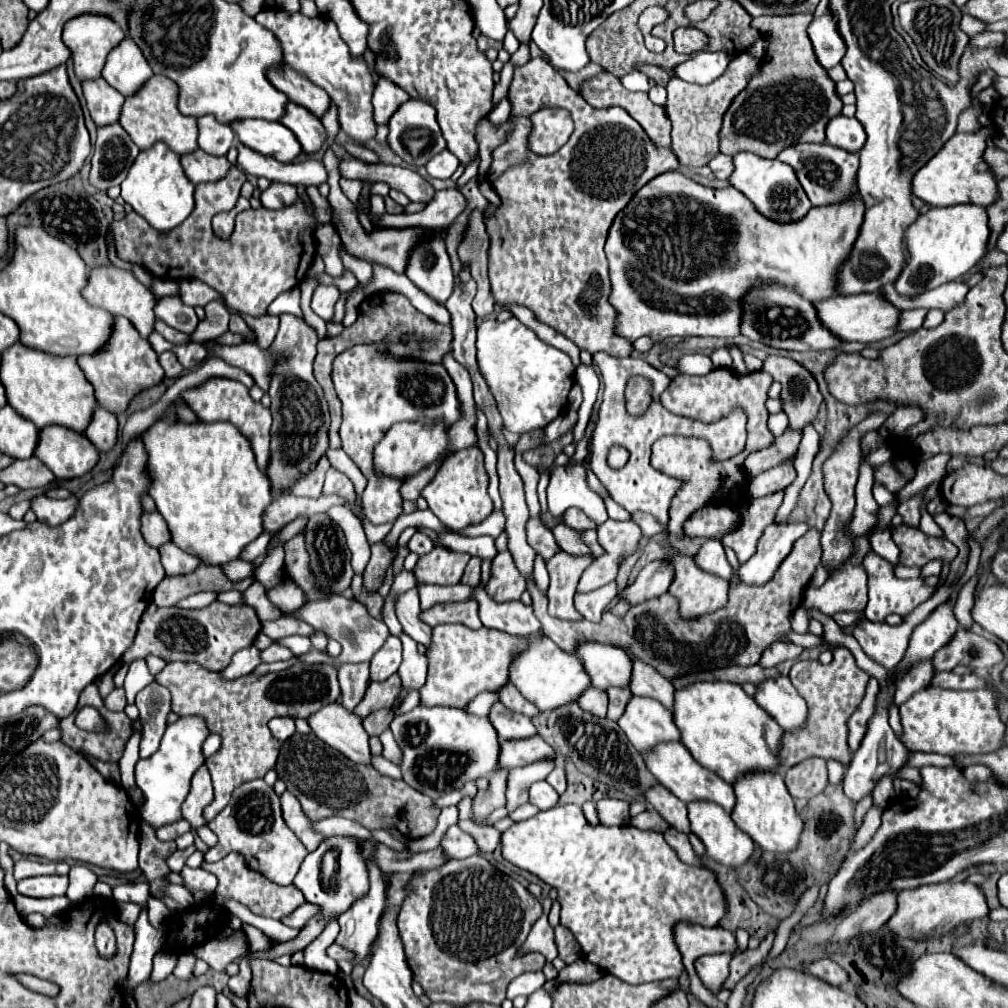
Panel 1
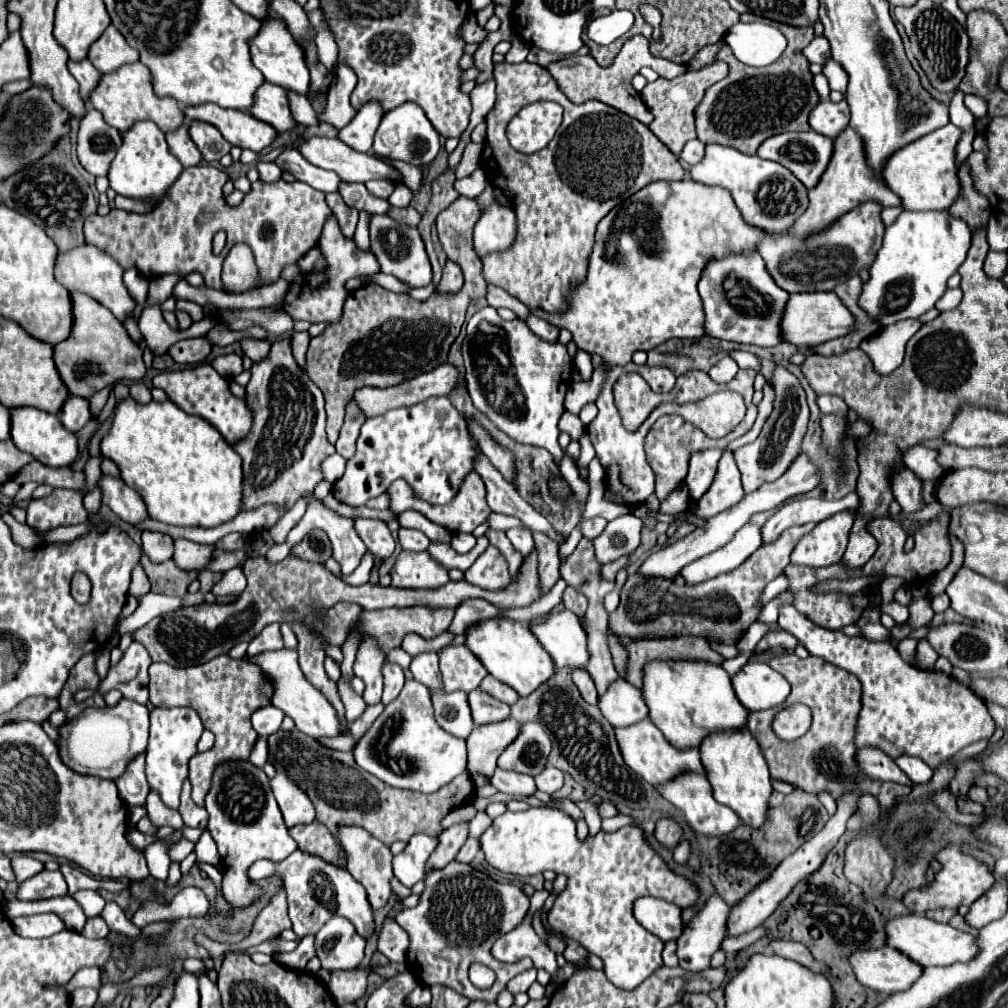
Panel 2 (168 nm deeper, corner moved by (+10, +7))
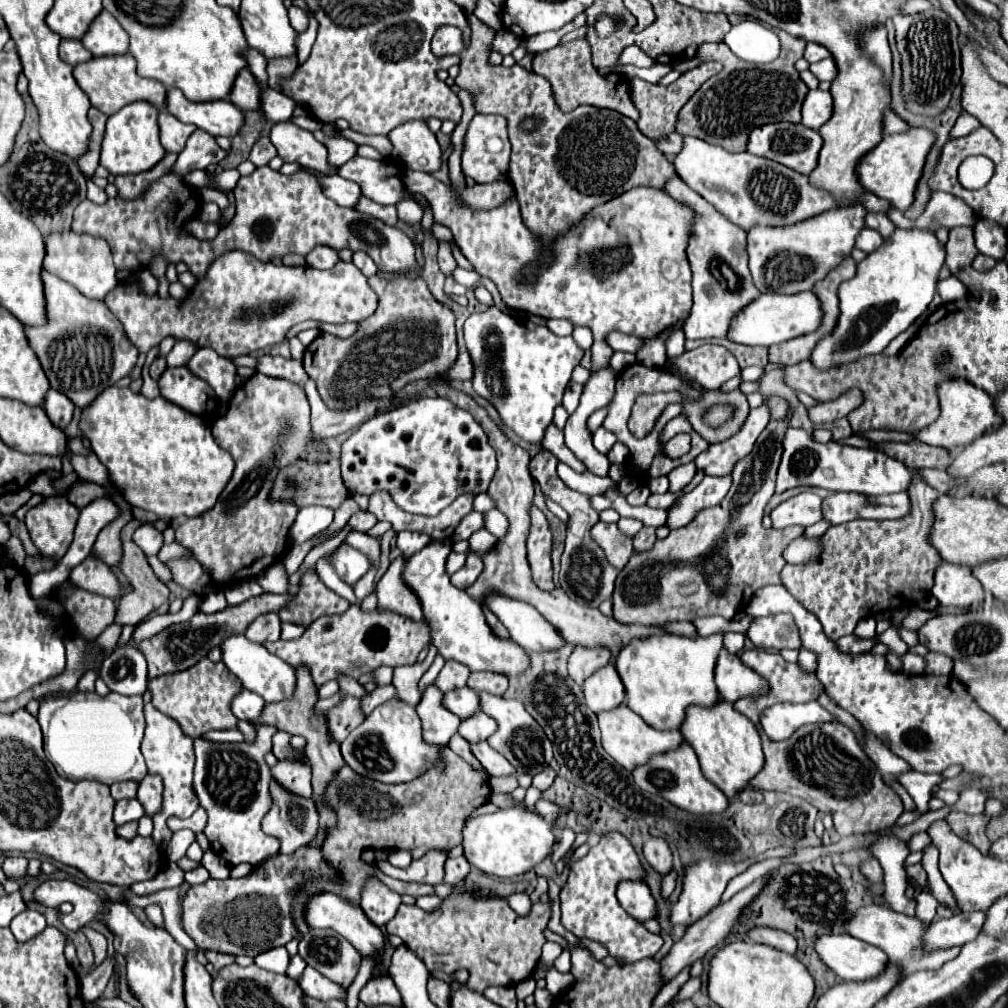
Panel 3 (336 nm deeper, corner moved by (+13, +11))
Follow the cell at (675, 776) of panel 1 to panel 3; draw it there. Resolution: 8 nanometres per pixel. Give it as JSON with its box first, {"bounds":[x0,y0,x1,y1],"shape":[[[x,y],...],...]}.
{"bounds":[599,706,683,770],"shape":[[[619,706],[617,710],[599,714],[599,728],[601,728],[605,752],[627,770],[635,770],[637,766],[647,764],[655,754],[665,754],[665,752],[675,750],[683,744],[683,734],[681,732],[677,732],[677,730],[659,732],[659,730],[651,728],[647,722],[643,722],[641,716],[637,716],[627,706]]]}

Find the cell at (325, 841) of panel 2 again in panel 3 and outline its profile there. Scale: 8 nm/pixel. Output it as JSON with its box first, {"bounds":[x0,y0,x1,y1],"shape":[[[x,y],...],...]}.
{"bounds":[263,782,319,854],"shape":[[[271,782],[273,806],[263,820],[265,834],[281,840],[281,854],[295,854],[301,846],[315,838],[319,826],[319,812],[313,800],[297,798]]]}

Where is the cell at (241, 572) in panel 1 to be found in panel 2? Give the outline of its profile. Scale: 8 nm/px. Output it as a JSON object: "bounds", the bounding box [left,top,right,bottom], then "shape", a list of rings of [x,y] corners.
{"bounds":[172,538,214,570],"shape":[[[178,538],[178,540],[174,540],[172,560],[178,562],[176,566],[186,566],[190,570],[198,570],[198,568],[206,566],[206,560],[212,554],[212,550],[214,548],[208,546],[208,544],[198,544],[198,542],[192,542],[192,540]]]}

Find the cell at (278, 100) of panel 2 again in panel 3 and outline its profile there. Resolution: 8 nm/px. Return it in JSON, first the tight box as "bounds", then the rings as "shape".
{"bounds":[229,68,263,110],"shape":[[[245,68],[239,72],[239,76],[235,80],[233,94],[229,100],[241,110],[261,110],[263,108],[263,86]]]}

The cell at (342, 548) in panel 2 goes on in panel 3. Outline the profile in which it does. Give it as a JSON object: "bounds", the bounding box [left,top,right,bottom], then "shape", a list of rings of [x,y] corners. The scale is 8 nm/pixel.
{"bounds":[325,542,369,586],"shape":[[[341,542],[341,546],[335,548],[333,552],[329,552],[325,558],[335,568],[339,578],[351,586],[369,570],[367,556],[363,552],[359,552],[357,548],[349,546],[347,542]]]}

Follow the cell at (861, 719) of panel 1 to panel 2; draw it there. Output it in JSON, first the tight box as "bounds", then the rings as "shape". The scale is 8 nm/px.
{"bounds":[778,604,996,770],"shape":[[[784,604],[778,608],[778,624],[780,628],[794,635],[798,642],[812,656],[820,656],[824,660],[854,674],[862,686],[861,710],[856,728],[856,746],[876,746],[884,750],[890,758],[898,758],[900,754],[916,756],[924,760],[932,770],[936,770],[942,762],[952,758],[958,750],[978,742],[988,740],[996,726],[992,716],[988,714],[986,704],[964,684],[954,680],[952,676],[936,670],[922,670],[906,664],[890,642],[868,642],[863,637],[850,637],[841,631],[826,630],[818,624],[812,624],[804,614],[800,614],[792,604]]]}

